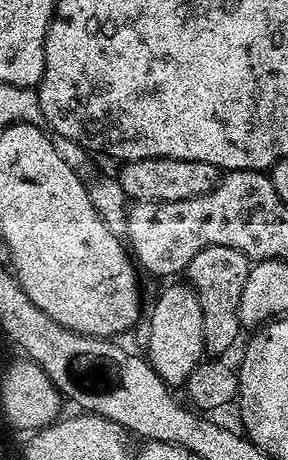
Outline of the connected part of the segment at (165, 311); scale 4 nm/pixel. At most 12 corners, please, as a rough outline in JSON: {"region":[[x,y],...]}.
{"region":[[169,283],[149,317],[149,366],[184,386],[205,353],[203,307]]}

